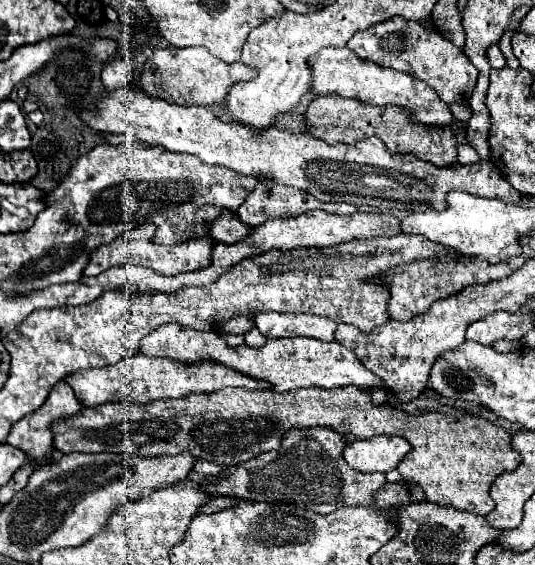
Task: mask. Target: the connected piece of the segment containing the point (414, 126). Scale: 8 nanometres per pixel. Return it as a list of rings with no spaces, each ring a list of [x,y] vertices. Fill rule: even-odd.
[[[326,95],[314,99],[304,115],[308,133],[324,139],[326,143],[356,143],[366,137],[378,135],[390,151],[408,151],[436,167],[456,163],[456,147],[460,139],[464,139],[466,143],[466,123],[456,121],[446,127],[430,127],[410,119],[412,115],[402,107],[390,107],[388,111],[382,107],[368,107],[356,99],[340,99],[338,95]]]

